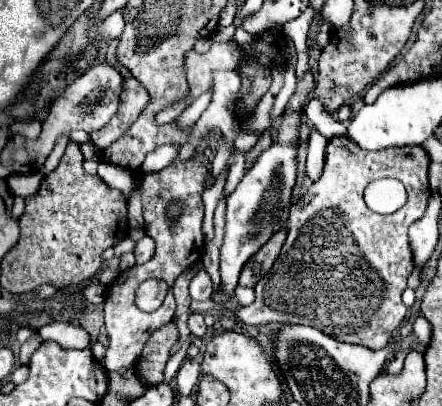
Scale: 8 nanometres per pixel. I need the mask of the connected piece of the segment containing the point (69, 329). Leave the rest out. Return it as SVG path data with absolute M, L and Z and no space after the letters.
M51 322L47 326L41 326L39 334L43 340L57 340L65 348L89 346L89 334L81 326L67 322Z

